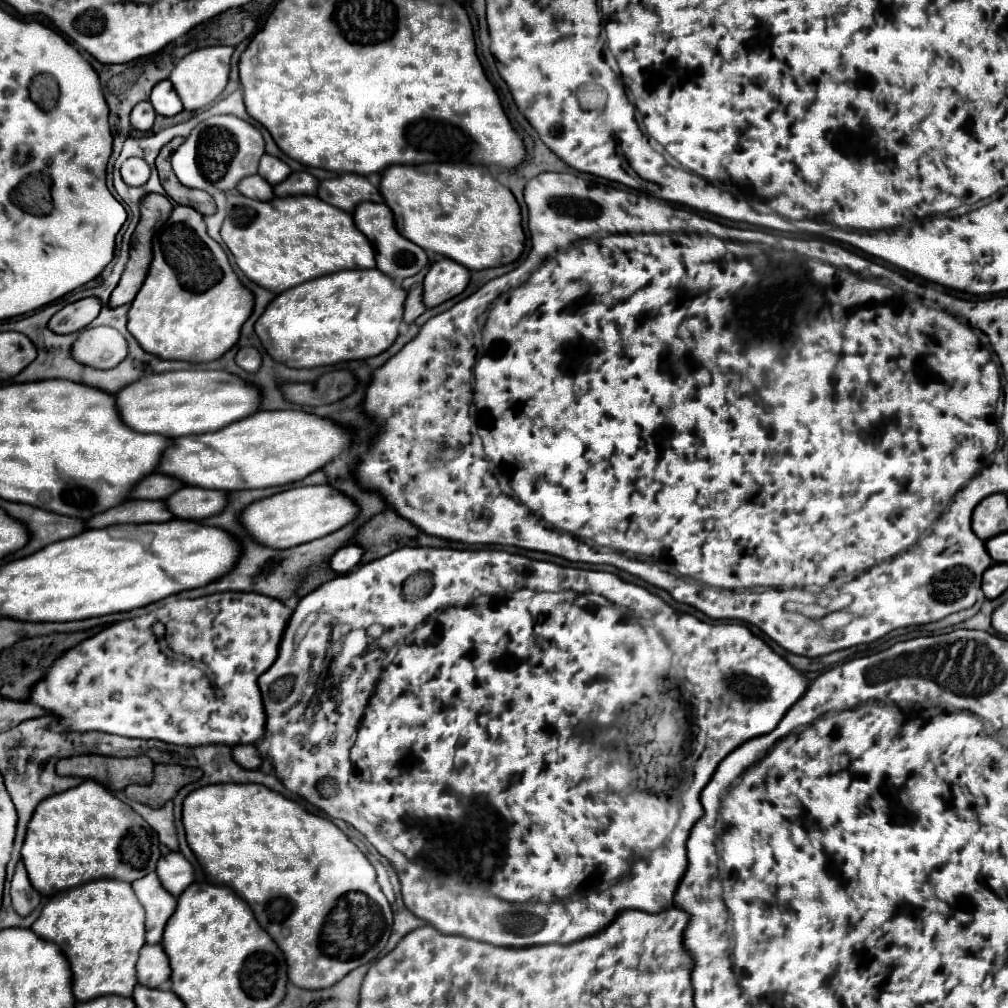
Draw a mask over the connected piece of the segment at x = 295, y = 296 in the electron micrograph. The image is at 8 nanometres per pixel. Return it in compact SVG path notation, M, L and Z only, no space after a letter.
M342 270L298 284L276 296L256 322L266 352L288 368L318 368L366 360L386 352L404 314L406 292L380 270Z

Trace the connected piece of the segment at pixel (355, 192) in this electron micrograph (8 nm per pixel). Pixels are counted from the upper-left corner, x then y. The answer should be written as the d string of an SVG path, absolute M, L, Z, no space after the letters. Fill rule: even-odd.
M342 174L322 180L318 186L318 198L348 212L352 212L352 208L356 208L360 202L384 202L378 188L360 174Z

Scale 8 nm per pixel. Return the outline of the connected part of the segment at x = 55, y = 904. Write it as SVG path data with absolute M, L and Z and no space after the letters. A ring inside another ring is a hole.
M98 880L58 892L42 908L32 930L54 944L64 944L62 952L74 972L74 996L88 1002L98 996L132 996L136 978L136 960L144 938L144 910L134 890L126 882Z

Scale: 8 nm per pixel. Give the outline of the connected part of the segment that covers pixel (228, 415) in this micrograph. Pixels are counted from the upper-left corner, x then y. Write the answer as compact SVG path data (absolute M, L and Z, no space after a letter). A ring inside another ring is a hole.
M180 370L142 376L116 392L122 422L134 432L178 438L186 434L216 432L258 410L260 394L238 376L222 370Z

